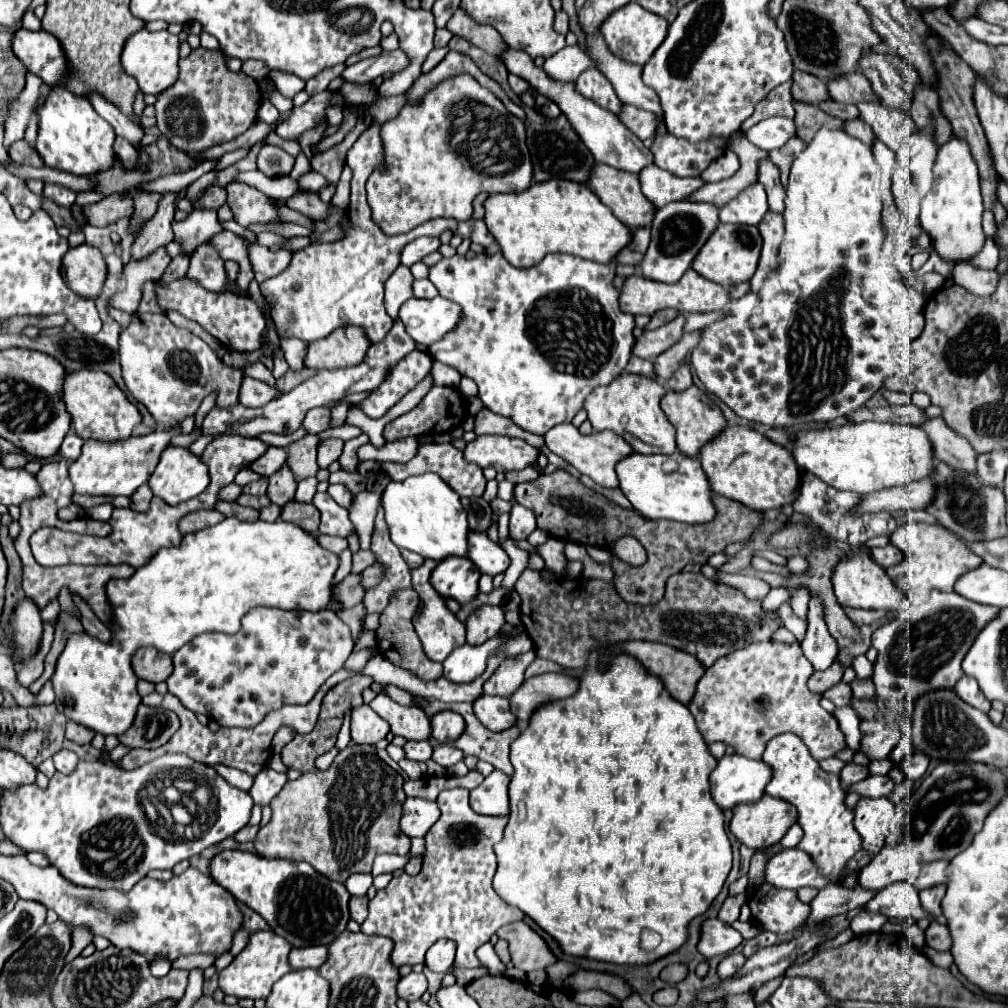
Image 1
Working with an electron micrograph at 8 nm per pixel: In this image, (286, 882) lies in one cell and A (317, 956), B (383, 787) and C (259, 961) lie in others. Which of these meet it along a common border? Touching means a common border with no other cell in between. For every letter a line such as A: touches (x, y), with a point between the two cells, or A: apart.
A: touches (310, 946)
B: touches (302, 861)
C: touches (282, 937)

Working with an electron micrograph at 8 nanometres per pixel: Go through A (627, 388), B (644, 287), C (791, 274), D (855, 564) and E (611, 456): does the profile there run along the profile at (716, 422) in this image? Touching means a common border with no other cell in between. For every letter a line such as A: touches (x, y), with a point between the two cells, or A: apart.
A: touches (668, 419)
B: apart
C: touches (711, 395)
D: apart
E: apart

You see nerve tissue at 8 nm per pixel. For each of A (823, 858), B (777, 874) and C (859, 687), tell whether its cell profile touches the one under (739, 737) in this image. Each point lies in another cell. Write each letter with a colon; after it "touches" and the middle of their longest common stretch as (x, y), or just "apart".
A: touches (798, 737)
B: apart
C: apart

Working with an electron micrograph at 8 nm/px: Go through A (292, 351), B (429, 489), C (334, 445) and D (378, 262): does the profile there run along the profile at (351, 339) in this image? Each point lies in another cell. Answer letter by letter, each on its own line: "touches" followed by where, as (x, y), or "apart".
A: touches (304, 355)
B: apart
C: apart
D: touches (338, 329)

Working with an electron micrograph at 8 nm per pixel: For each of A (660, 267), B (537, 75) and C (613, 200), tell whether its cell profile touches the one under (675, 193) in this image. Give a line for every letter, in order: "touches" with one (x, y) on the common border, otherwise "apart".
A: touches (671, 201)
B: touches (645, 166)
C: touches (644, 194)

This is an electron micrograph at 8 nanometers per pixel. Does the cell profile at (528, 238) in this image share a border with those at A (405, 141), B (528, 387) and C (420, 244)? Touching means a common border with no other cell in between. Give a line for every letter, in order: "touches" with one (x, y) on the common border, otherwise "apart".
A: touches (511, 192)
B: touches (553, 253)
C: apart

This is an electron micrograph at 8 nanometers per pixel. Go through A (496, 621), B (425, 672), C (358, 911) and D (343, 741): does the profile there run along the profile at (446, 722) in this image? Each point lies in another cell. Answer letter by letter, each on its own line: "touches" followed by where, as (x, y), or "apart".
A: apart
B: apart
C: apart
D: apart

